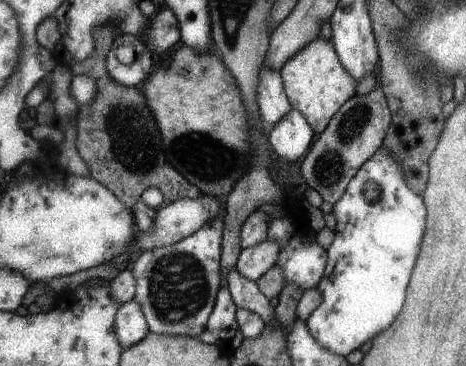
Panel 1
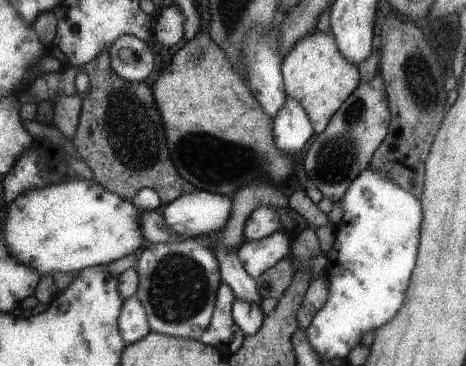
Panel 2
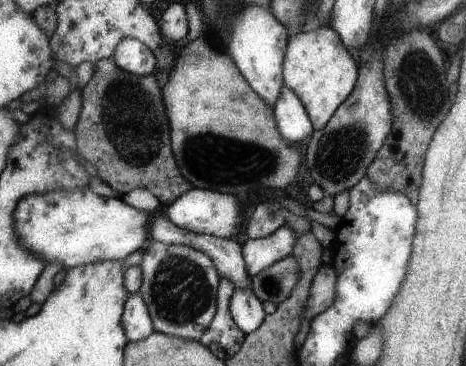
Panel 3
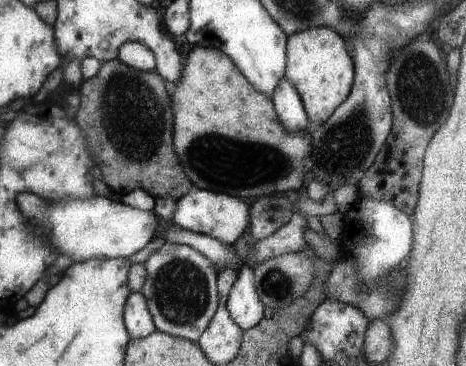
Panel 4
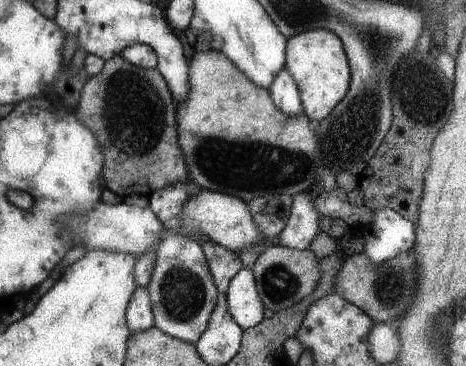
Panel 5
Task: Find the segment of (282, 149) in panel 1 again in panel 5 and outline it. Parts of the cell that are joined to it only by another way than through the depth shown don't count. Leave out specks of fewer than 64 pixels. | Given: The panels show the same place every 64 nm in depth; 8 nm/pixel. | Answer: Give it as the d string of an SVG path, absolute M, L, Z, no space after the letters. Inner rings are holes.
M285 66L275 74L269 92L271 92L271 100L275 102L275 108L279 108L281 112L289 116L299 116L299 112L303 110L295 78L291 76L291 72L287 72Z

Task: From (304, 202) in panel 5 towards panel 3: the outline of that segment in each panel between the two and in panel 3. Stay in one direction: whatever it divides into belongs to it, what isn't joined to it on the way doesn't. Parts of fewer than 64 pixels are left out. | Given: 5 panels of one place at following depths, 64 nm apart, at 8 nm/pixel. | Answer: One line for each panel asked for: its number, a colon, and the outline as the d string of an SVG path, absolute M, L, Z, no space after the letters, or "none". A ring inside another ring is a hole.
3: M287 224L259 240L241 238L241 254L243 254L249 278L259 274L263 268L271 266L273 262L279 262L281 258L289 256L295 248L295 242L297 242L297 236Z
4: M293 212L291 220L283 228L279 228L275 234L271 234L265 240L257 240L257 244L253 246L253 256L249 258L247 266L253 268L255 264L259 264L271 256L279 256L283 252L289 252L289 254L301 252L307 246L307 240L305 240L307 230L311 230L311 228L307 224L305 214Z

